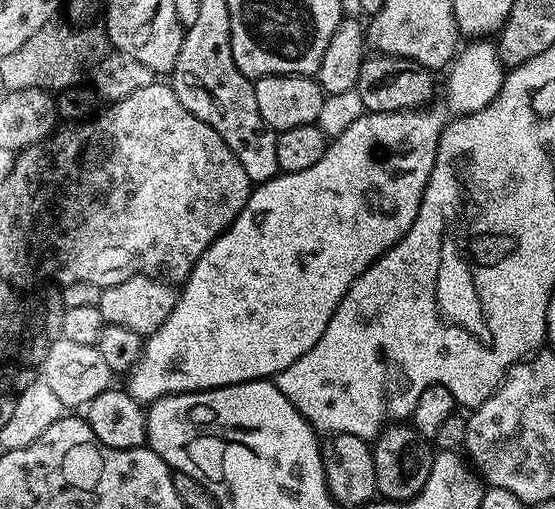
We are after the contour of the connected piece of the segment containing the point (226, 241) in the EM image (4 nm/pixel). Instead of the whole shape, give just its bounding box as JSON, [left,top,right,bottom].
[128,40,507,404]

